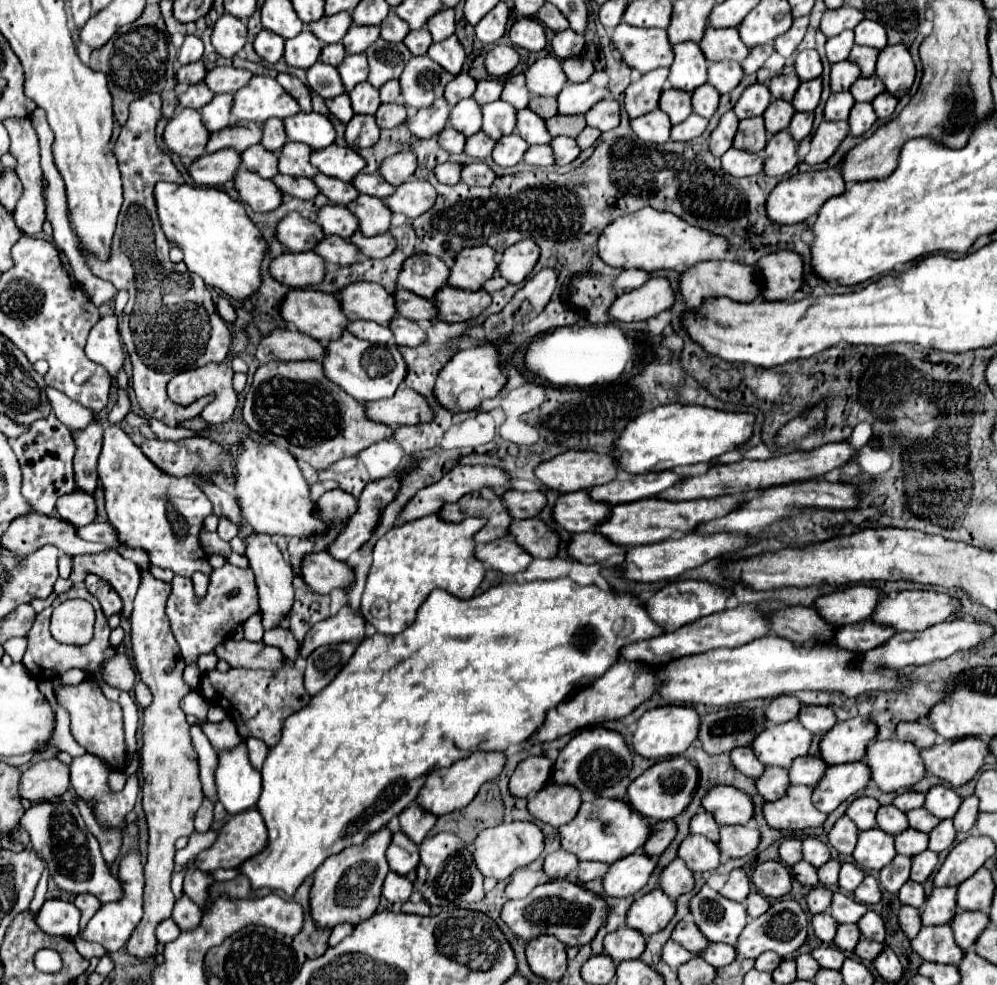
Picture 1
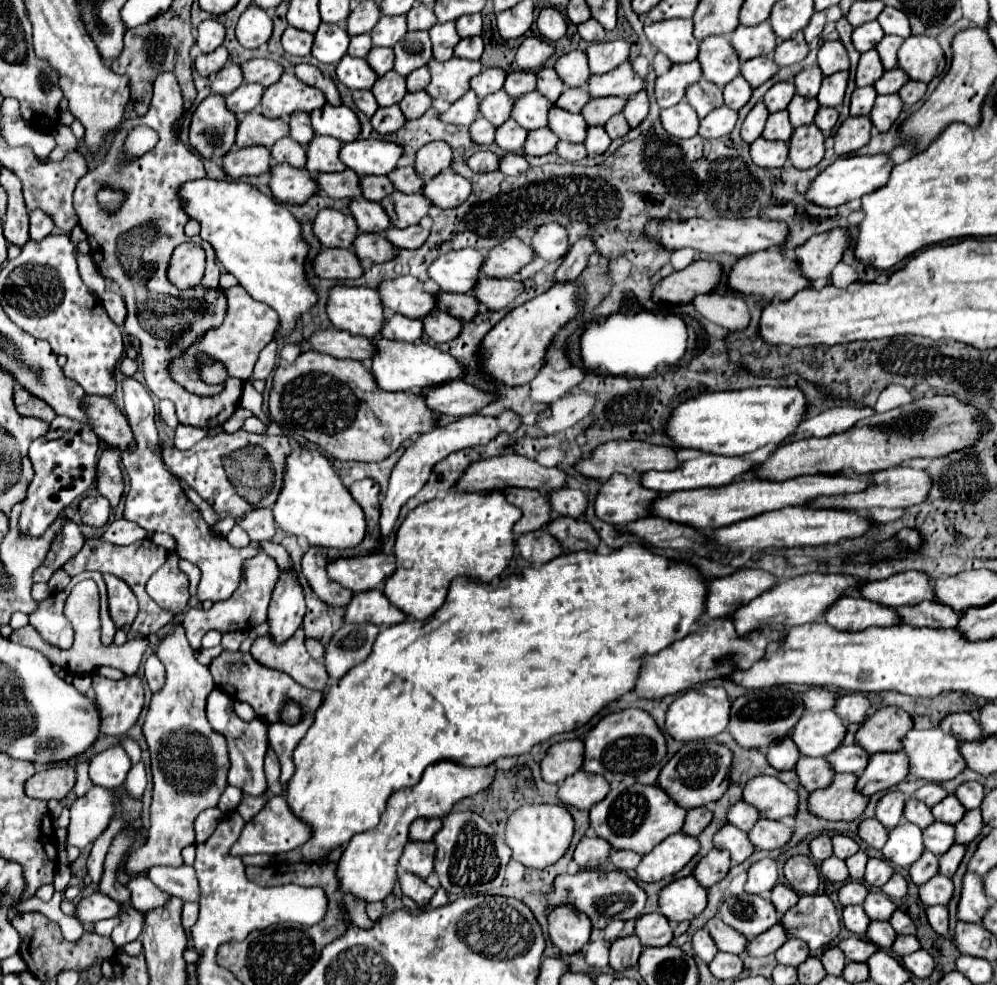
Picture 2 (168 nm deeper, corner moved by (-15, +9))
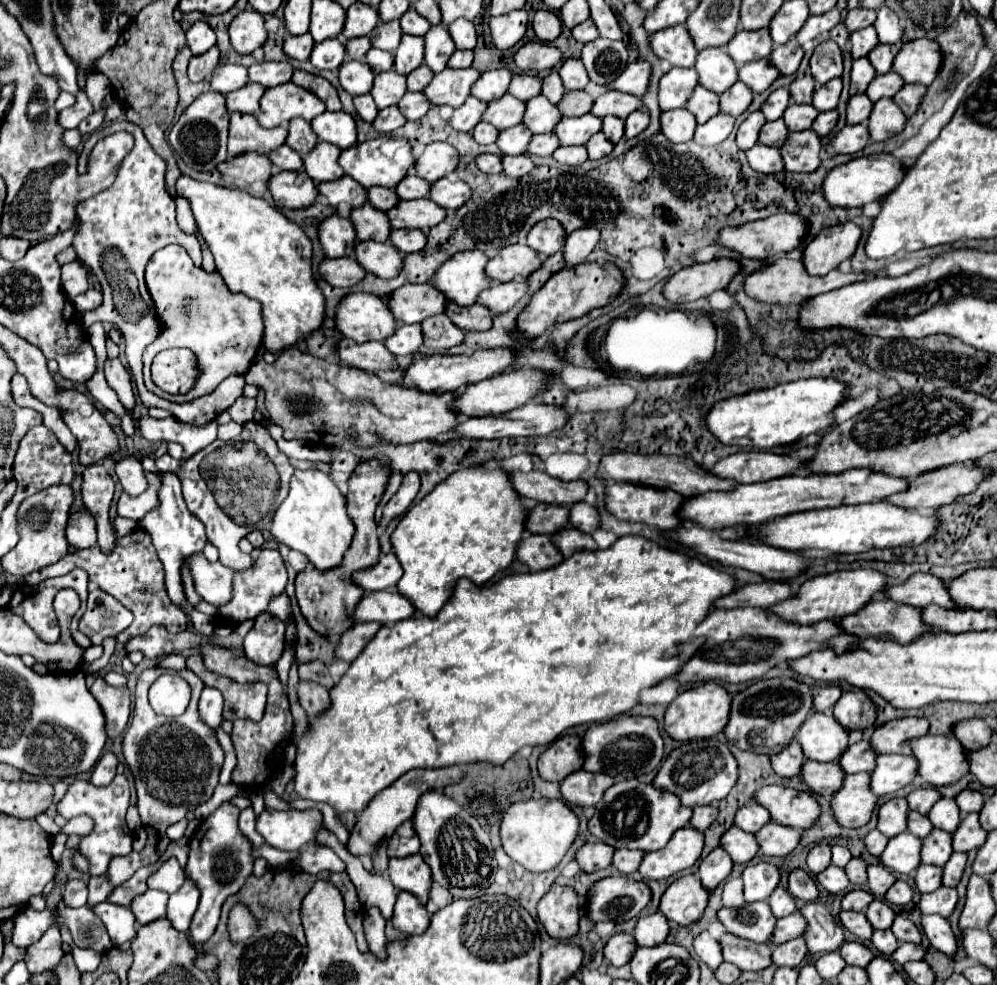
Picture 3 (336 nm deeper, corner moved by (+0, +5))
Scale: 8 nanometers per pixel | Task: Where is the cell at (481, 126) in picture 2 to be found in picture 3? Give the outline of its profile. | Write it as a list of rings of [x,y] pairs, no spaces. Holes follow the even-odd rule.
[[[481,121],[481,123],[473,129],[475,141],[477,141],[477,143],[483,143],[483,145],[495,143],[495,141],[497,141],[497,135],[499,135],[499,129],[495,129],[491,123],[485,123],[485,121]]]

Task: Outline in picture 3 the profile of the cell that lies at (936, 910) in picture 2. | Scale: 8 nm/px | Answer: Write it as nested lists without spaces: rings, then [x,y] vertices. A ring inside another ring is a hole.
[[[921,915],[921,925],[923,925],[923,931],[925,935],[929,937],[929,943],[949,955],[949,957],[955,957],[957,953],[957,937],[949,925],[949,921],[941,915]]]

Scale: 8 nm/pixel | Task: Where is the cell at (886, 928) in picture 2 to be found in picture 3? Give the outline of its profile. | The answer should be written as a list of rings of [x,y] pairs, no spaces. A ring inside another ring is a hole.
[[[887,929],[887,931],[875,931],[871,943],[873,943],[873,947],[875,947],[879,953],[883,953],[885,957],[893,955],[893,951],[897,951],[897,947],[899,947],[899,941],[897,941],[897,937],[893,935],[891,929]]]

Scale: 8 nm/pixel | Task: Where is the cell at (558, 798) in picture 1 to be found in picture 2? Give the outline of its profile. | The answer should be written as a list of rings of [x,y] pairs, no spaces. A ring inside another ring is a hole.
[[[576,771],[572,777],[560,783],[558,799],[562,805],[570,805],[576,809],[590,809],[594,803],[602,801],[608,795],[610,785],[602,775]]]

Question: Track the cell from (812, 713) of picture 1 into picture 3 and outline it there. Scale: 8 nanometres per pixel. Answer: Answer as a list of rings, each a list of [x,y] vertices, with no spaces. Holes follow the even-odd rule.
[[[847,691],[833,707],[835,719],[845,729],[867,729],[877,719],[877,707],[865,691]]]

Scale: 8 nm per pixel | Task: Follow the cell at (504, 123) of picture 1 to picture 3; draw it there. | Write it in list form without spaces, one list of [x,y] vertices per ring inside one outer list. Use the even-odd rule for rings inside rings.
[[[545,95],[527,101],[527,113],[523,123],[533,133],[551,133],[555,129],[555,123],[559,123],[561,119],[561,111],[557,111],[557,105],[545,99]]]

